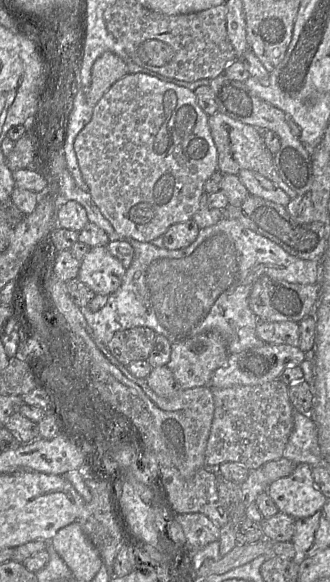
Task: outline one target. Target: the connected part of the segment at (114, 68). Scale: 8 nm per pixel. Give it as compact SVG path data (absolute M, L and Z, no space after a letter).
M110 51L104 52L93 63L87 103L94 107L109 88L127 74L127 64L119 56Z

